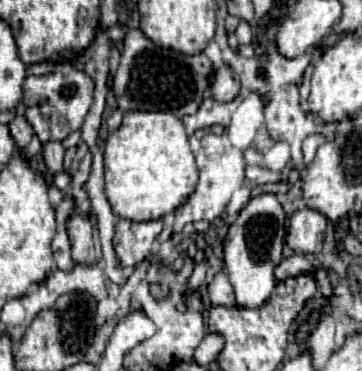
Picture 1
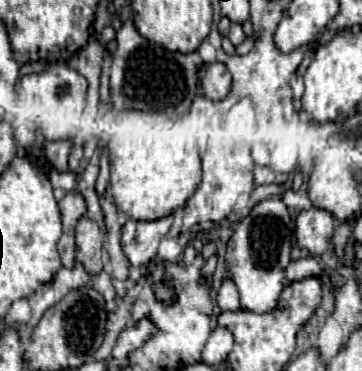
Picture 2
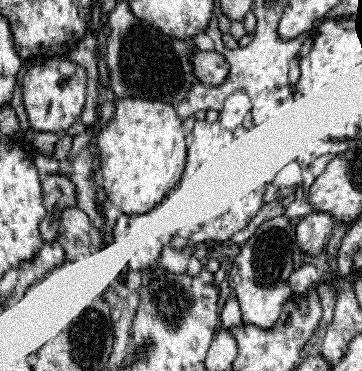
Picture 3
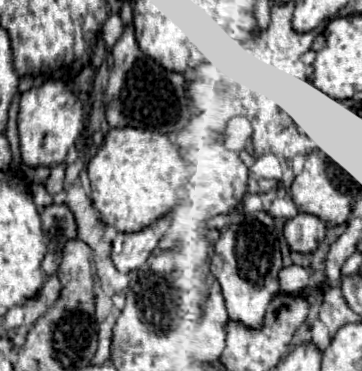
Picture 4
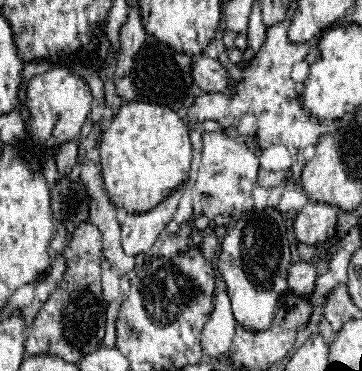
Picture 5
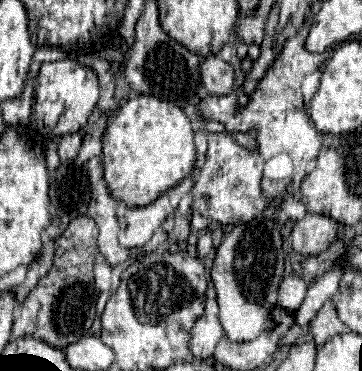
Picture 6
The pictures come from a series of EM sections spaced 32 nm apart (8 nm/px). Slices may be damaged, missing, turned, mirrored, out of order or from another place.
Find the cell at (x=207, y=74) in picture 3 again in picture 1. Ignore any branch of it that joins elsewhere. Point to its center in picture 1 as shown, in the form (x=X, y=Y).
(x=224, y=84)

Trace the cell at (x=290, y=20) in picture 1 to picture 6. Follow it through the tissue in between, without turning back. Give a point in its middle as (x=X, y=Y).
(x=344, y=16)

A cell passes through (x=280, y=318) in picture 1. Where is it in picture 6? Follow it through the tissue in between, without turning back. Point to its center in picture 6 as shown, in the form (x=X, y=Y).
(x=256, y=354)

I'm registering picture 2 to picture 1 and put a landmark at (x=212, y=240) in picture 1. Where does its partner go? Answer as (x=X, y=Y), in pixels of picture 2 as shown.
(x=218, y=241)

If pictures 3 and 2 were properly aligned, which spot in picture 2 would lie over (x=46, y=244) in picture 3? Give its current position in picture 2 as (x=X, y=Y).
(x=64, y=264)

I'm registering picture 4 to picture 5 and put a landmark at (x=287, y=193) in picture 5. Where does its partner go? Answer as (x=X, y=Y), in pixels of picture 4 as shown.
(x=278, y=202)

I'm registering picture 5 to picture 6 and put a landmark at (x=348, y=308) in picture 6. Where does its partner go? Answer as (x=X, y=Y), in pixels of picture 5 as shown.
(x=359, y=291)

